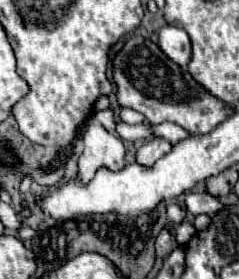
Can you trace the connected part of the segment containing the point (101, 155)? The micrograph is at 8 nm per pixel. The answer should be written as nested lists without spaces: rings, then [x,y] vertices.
[[[91,123],[83,133],[85,149],[79,157],[79,177],[89,183],[99,167],[109,167],[113,171],[125,167],[125,147],[123,141],[109,133],[101,123]]]

